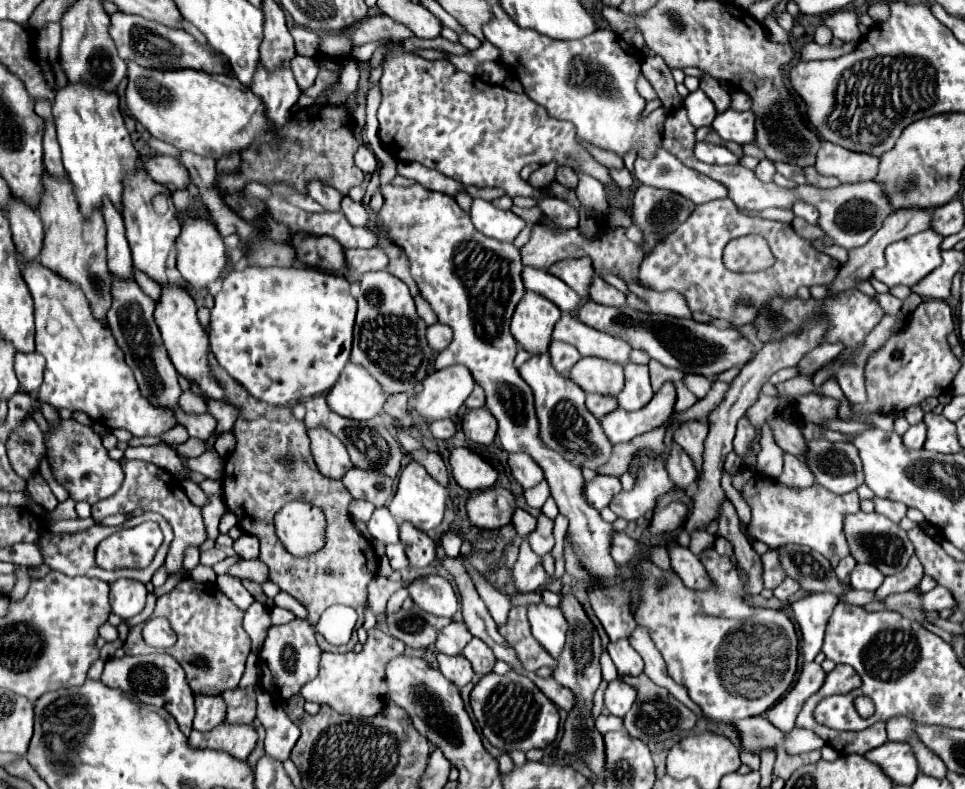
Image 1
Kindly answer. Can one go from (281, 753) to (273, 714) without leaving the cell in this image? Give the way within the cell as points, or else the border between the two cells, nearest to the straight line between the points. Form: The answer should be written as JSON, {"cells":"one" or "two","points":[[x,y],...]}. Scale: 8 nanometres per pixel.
{"cells":"one","points":[[278,731]]}

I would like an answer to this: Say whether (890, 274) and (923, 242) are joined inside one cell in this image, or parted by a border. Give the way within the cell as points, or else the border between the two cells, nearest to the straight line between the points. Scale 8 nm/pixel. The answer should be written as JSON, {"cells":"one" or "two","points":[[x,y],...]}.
{"cells":"one","points":[[923,247]]}

